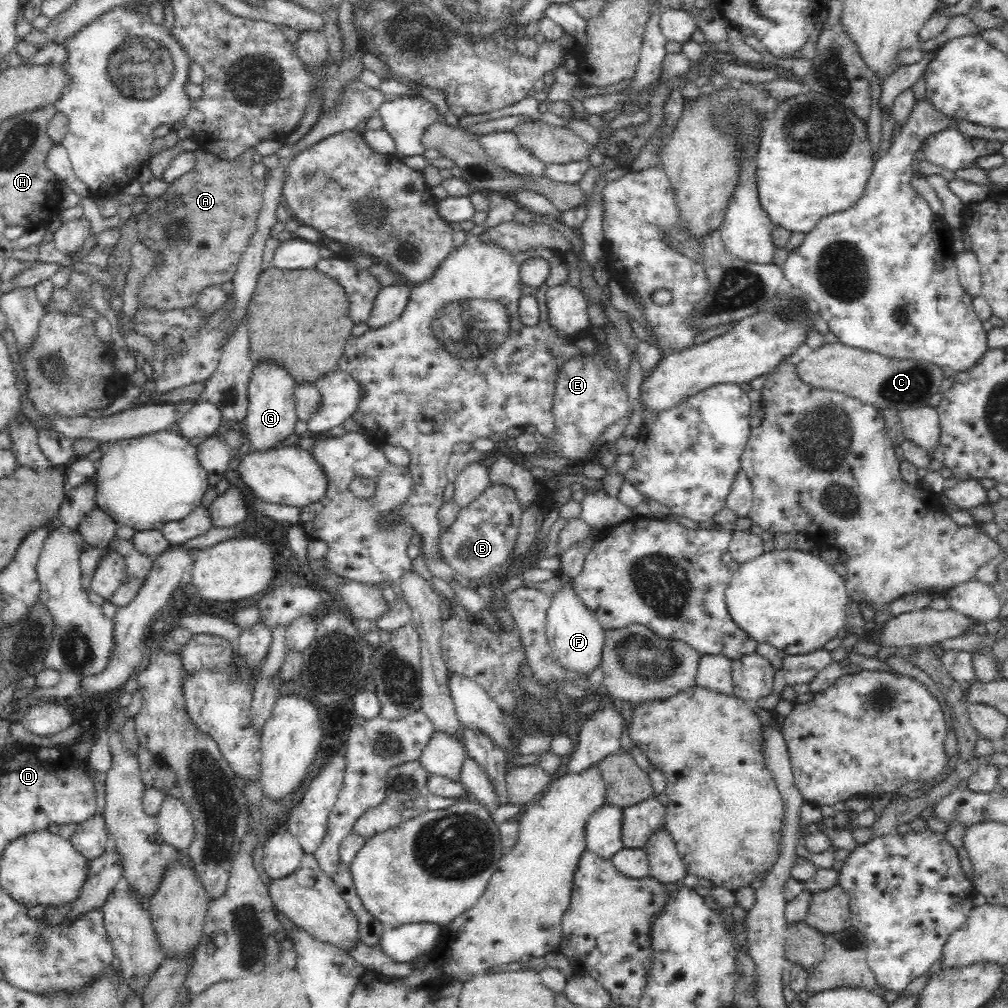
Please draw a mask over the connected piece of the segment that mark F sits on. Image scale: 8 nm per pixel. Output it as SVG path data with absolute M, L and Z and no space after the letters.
M564 576L560 583L560 589L550 597L550 606L546 612L545 629L552 655L566 670L589 675L602 662L605 630L574 591L573 580Z

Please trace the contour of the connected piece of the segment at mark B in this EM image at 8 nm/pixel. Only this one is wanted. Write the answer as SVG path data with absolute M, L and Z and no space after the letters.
M491 484L470 505L462 507L452 526L438 538L439 556L466 579L476 582L492 577L514 557L521 529L522 504L514 490L505 484Z

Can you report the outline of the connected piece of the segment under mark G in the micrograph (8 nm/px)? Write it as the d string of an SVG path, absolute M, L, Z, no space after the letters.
M262 358L253 362L248 382L248 406L244 424L248 442L253 450L272 450L286 436L294 433L294 422L298 419L295 407L295 380L277 362Z

